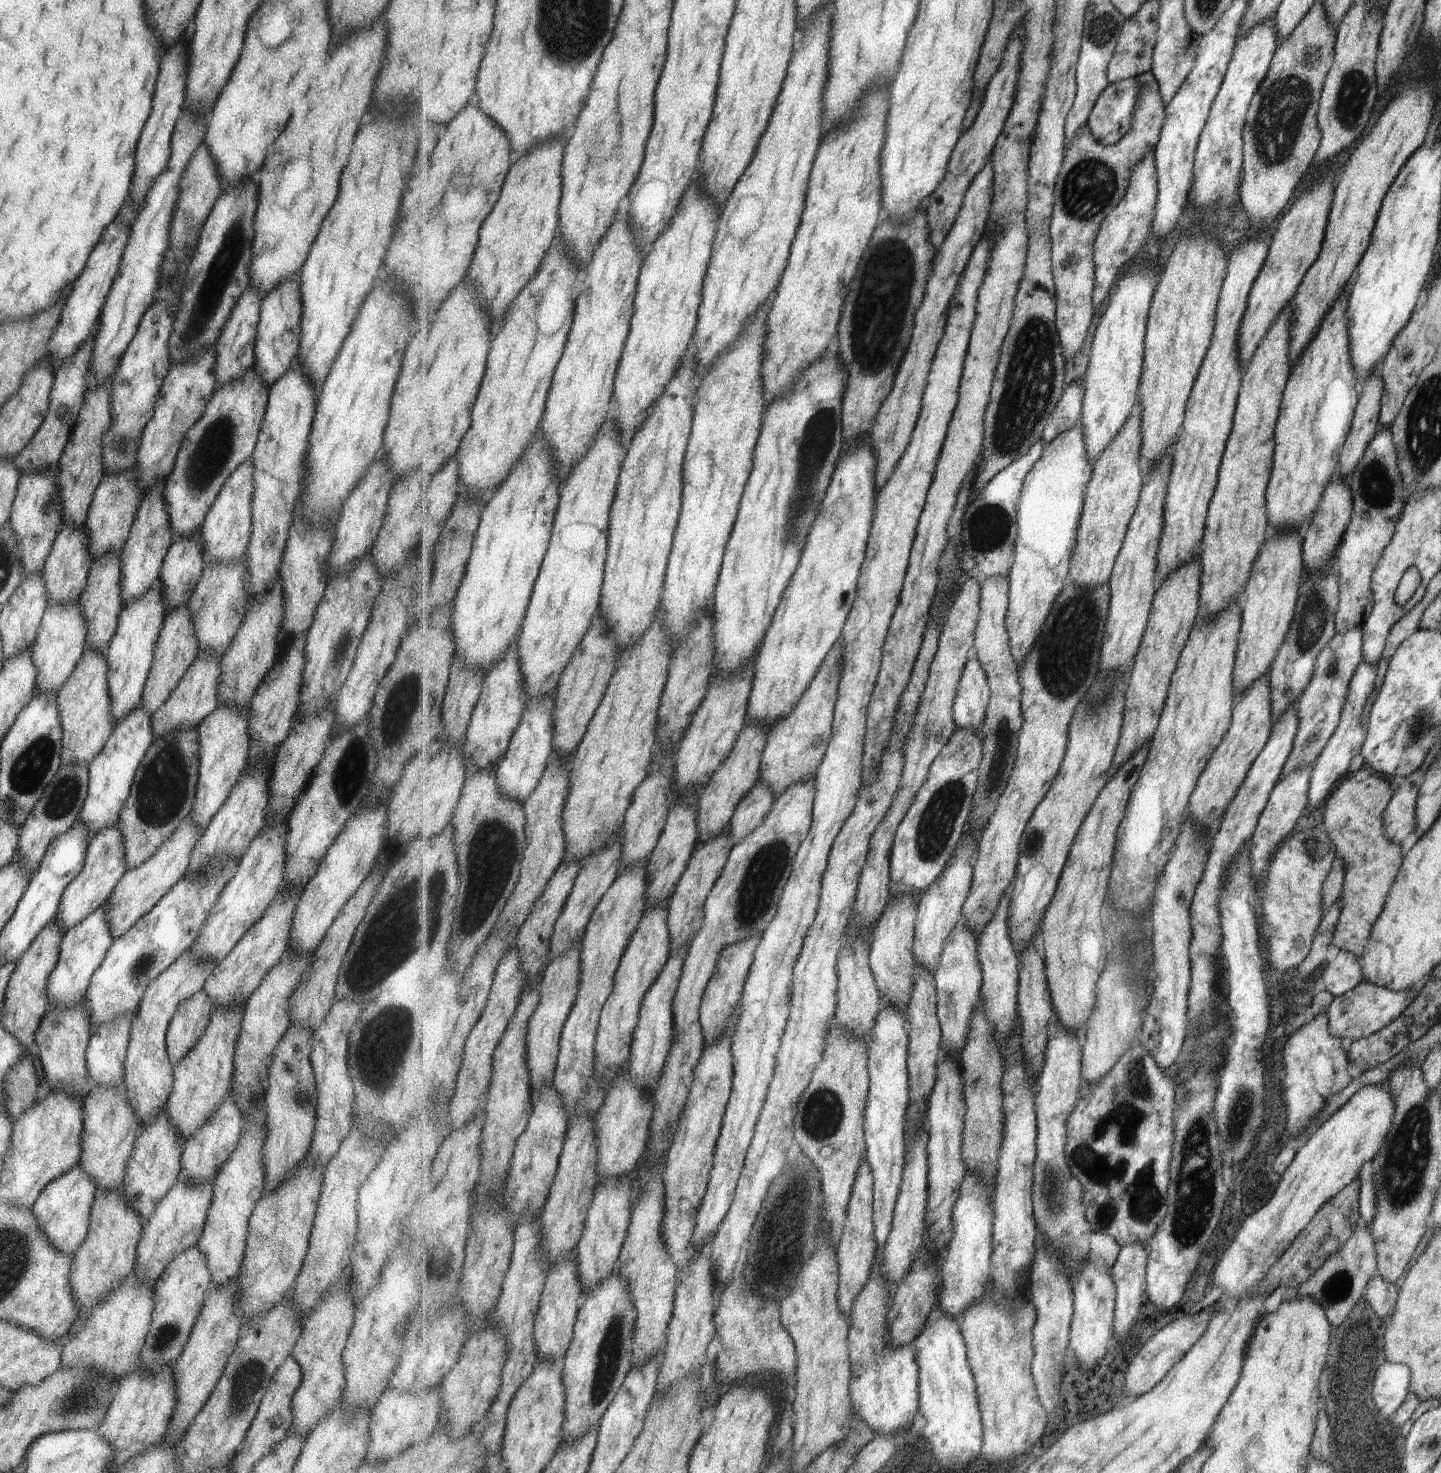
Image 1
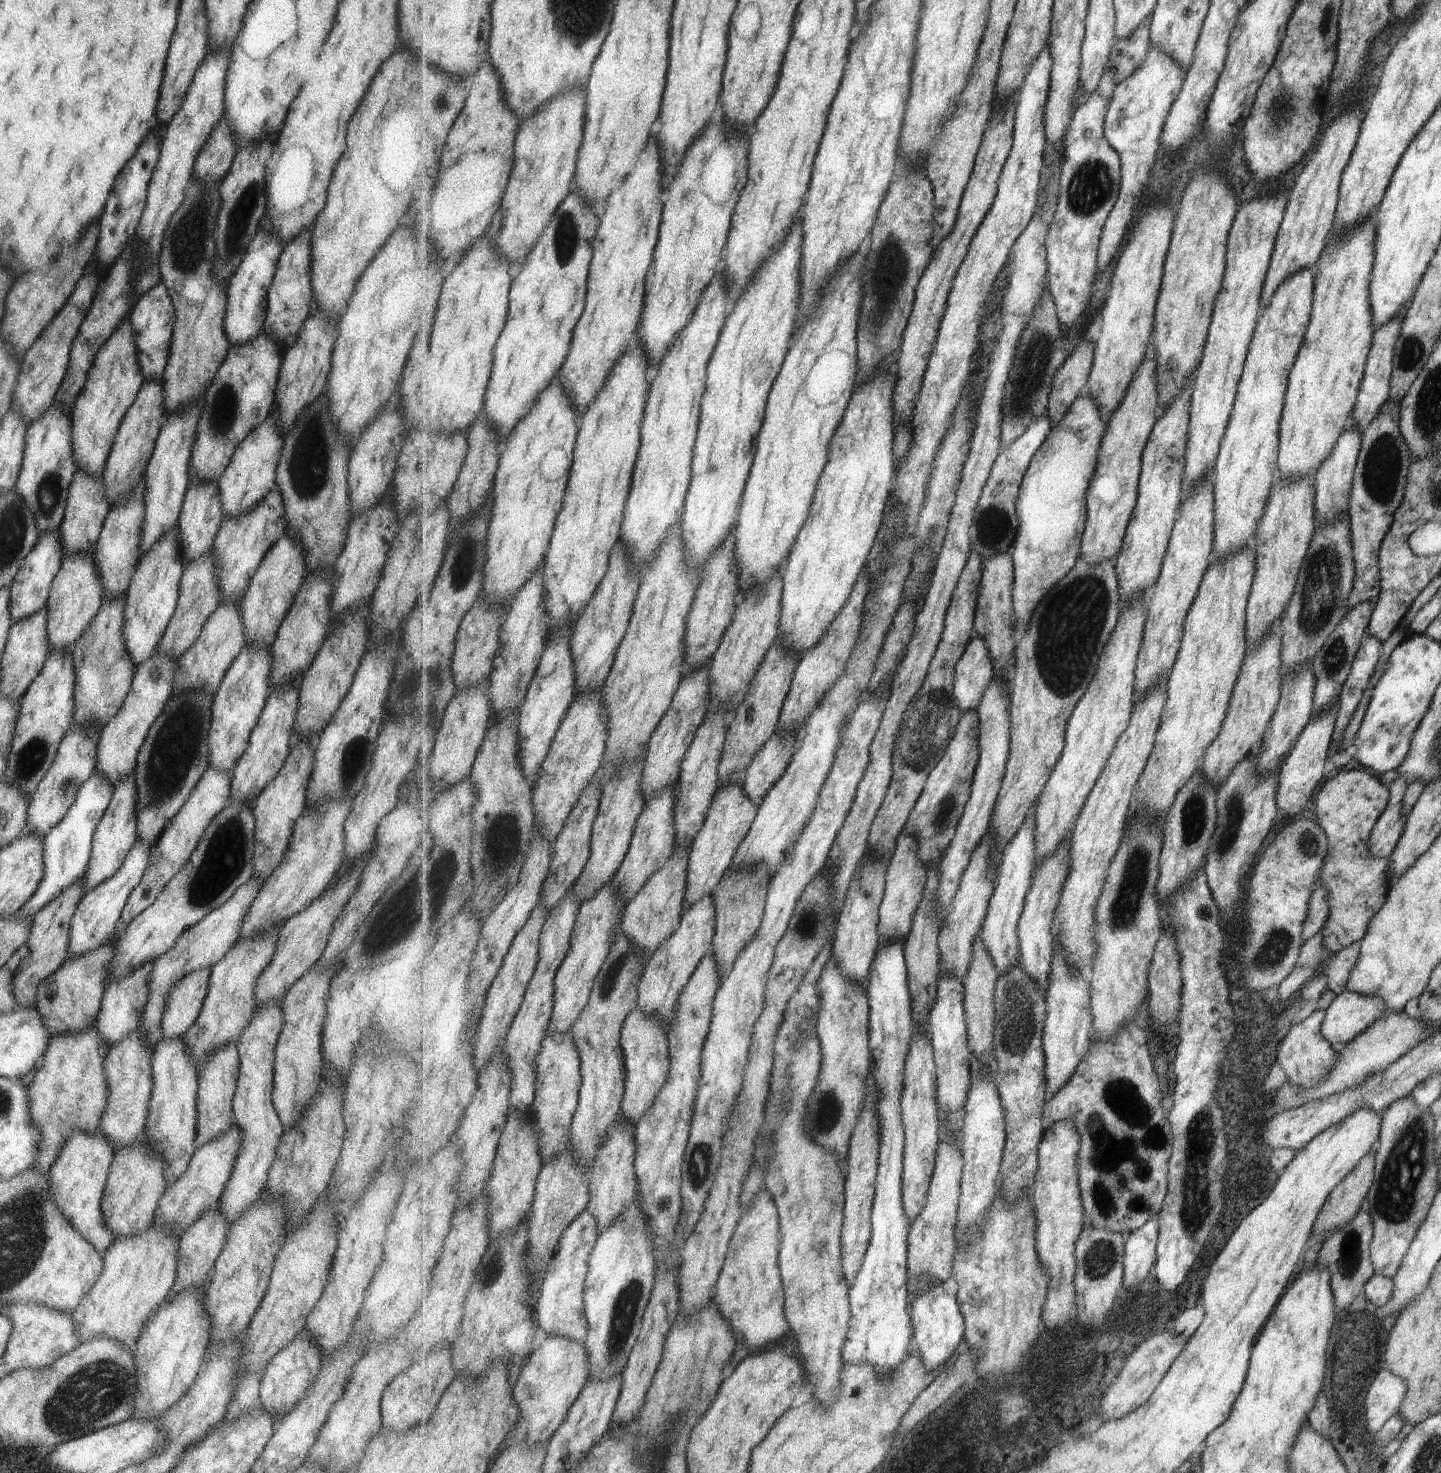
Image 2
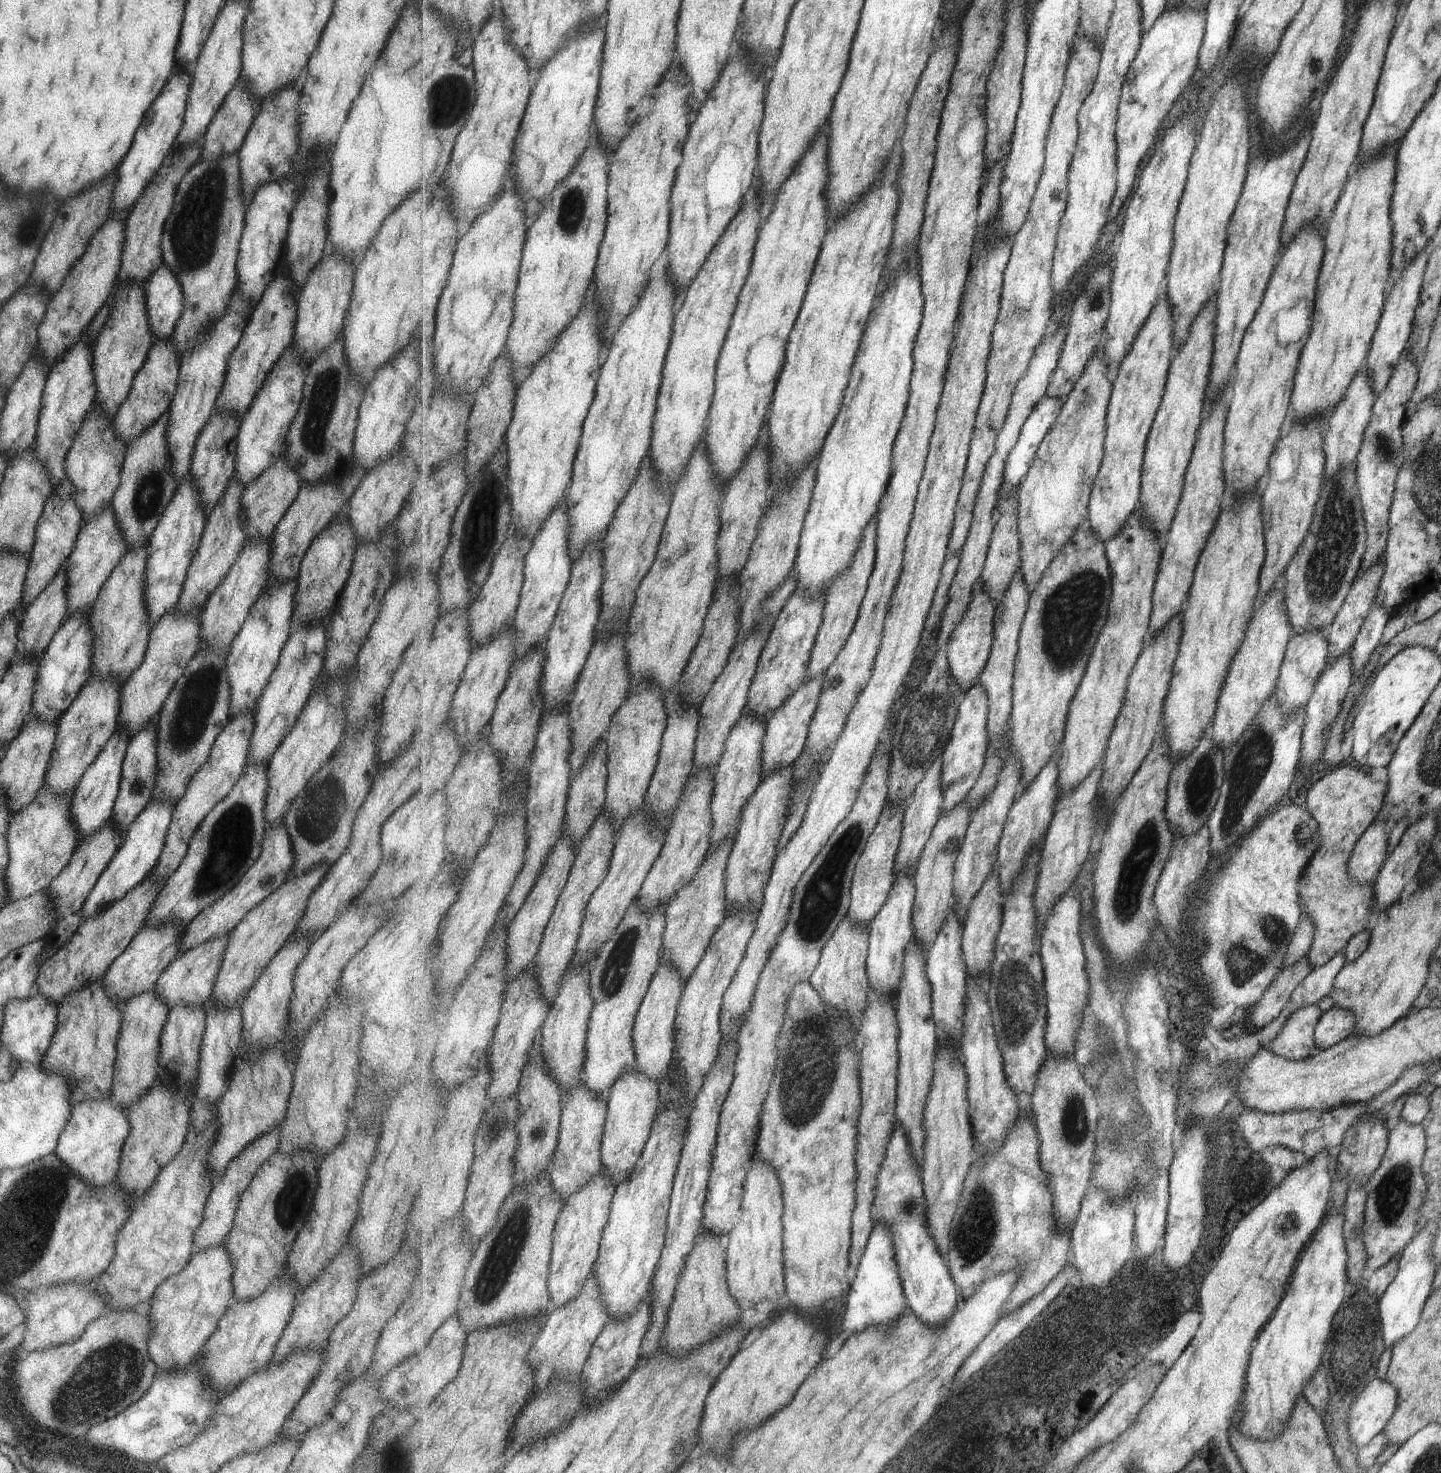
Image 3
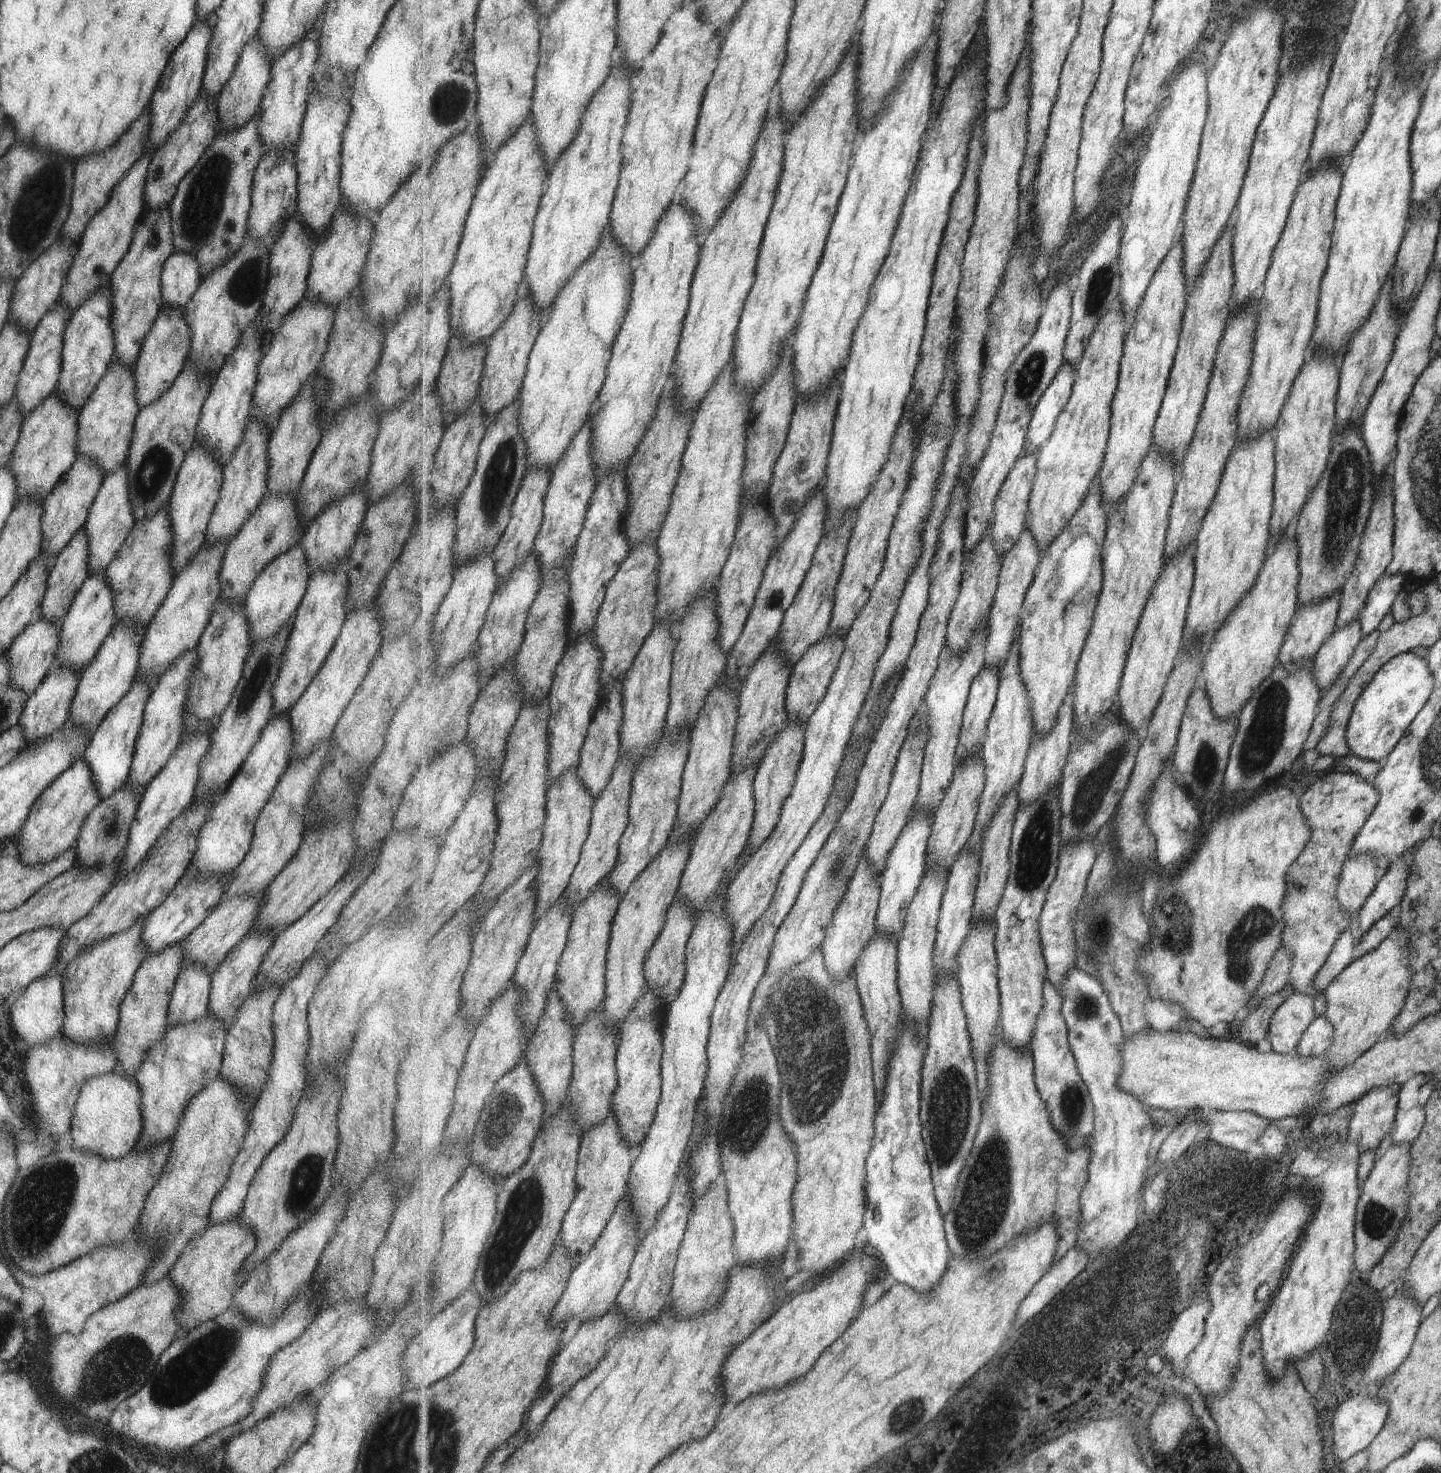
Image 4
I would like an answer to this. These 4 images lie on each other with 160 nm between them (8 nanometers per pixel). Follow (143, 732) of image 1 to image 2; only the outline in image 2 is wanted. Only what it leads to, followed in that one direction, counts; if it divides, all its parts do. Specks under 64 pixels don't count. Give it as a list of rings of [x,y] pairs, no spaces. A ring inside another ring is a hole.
[[[154,650],[148,660],[135,668],[128,694],[119,711],[100,730],[94,770],[97,770],[109,784],[117,784],[136,766],[139,748],[146,740],[151,724],[161,714],[173,692],[172,678],[176,662],[177,659],[168,655],[159,657]]]

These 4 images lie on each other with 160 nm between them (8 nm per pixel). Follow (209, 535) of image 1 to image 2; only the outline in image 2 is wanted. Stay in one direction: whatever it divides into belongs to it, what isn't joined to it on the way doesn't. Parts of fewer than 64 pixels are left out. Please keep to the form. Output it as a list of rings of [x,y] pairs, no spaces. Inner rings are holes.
[[[274,404],[267,418],[252,428],[252,431],[237,445],[229,464],[216,480],[223,518],[240,517],[251,511],[275,486],[274,474],[282,447],[283,435],[274,427],[273,413]]]

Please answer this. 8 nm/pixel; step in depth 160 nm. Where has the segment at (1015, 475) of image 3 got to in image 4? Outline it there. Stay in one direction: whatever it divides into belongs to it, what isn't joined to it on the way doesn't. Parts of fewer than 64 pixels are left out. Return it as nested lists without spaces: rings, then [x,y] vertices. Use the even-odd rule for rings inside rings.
[[[1065,363],[1052,386],[1041,397],[1027,431],[1025,452],[1037,451],[1051,438],[1059,415],[1072,398],[1076,370],[1072,365]]]

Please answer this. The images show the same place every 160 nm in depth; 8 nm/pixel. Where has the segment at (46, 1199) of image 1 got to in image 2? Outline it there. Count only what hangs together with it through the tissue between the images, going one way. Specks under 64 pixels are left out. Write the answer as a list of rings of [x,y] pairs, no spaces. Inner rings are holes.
[[[98,1130],[91,1135],[84,1131],[73,1131],[70,1132],[68,1139],[62,1143],[62,1148],[56,1159],[46,1172],[50,1198],[54,1202],[54,1206],[68,1221],[70,1227],[77,1231],[89,1244],[92,1244],[100,1254],[103,1254],[114,1241],[115,1236],[106,1227],[100,1209],[101,1195],[113,1155],[113,1148]]]

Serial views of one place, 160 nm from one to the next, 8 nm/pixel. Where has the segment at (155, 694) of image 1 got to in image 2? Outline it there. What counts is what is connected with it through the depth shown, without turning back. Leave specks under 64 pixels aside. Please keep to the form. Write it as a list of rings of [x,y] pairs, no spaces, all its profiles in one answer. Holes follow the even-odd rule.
[[[212,548],[209,553],[205,553],[199,559],[187,562],[183,567],[179,579],[179,592],[177,602],[166,624],[165,630],[157,647],[154,649],[159,657],[168,655],[169,657],[179,658],[199,636],[202,624],[205,619],[220,604],[221,596],[214,583],[214,559],[212,558]]]

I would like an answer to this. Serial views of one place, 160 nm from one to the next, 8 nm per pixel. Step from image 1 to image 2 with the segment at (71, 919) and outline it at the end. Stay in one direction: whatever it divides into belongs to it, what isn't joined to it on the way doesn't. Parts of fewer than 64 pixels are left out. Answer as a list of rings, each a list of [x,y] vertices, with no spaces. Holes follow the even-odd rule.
[[[135,768],[123,780],[112,785],[112,796],[109,804],[107,804],[101,820],[95,826],[91,844],[91,858],[89,858],[83,875],[83,895],[85,892],[93,890],[101,880],[107,880],[109,876],[113,876],[113,872],[117,872],[117,868],[121,866],[123,858],[127,855],[127,850],[136,840],[133,804],[135,804]]]

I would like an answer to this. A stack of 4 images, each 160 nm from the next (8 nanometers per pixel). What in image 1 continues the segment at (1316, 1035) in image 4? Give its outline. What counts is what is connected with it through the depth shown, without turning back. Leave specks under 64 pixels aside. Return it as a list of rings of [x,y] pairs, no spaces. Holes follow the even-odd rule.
[[[1362,980],[1351,990],[1334,997],[1329,1003],[1325,1014],[1328,1018],[1329,1034],[1339,1040],[1347,1038],[1352,1041],[1373,1034],[1398,1018],[1406,1008],[1405,998],[1409,996],[1409,993],[1409,989],[1394,991]]]

